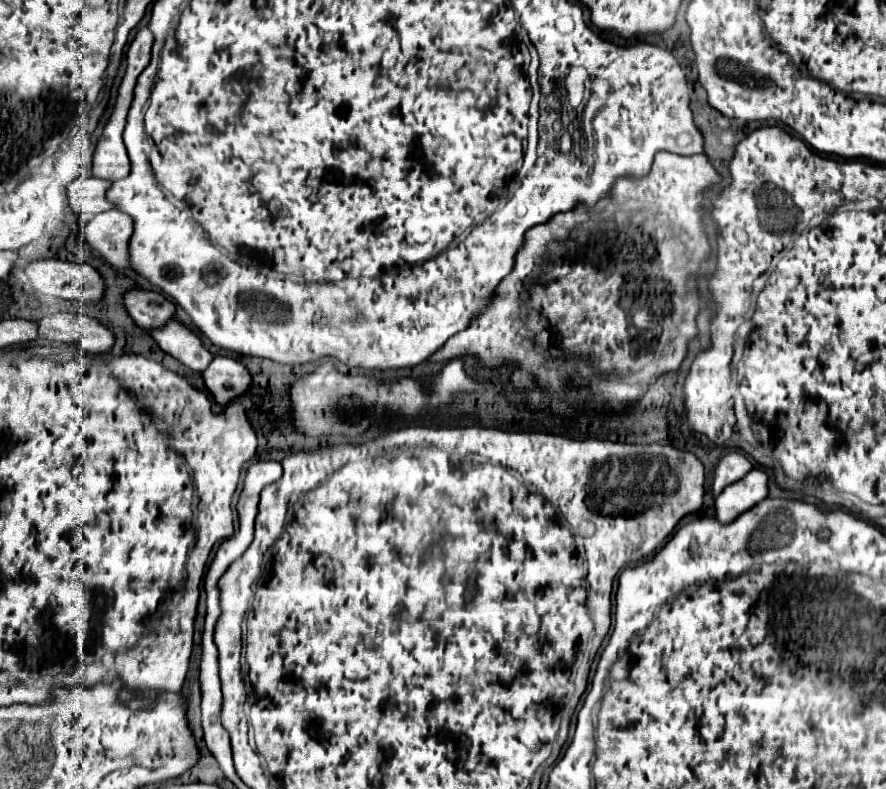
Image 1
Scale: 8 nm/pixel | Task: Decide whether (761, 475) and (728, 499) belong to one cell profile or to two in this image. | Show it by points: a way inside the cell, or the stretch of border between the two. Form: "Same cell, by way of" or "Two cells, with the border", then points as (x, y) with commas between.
Same cell, by way of (752, 496)

